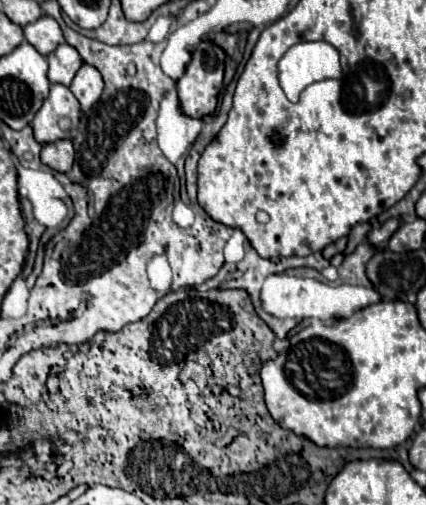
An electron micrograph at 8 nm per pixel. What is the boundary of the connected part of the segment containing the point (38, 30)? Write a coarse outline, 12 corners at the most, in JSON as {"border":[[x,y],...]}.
{"border":[[51,16],[23,28],[25,40],[43,56],[65,42]]}

